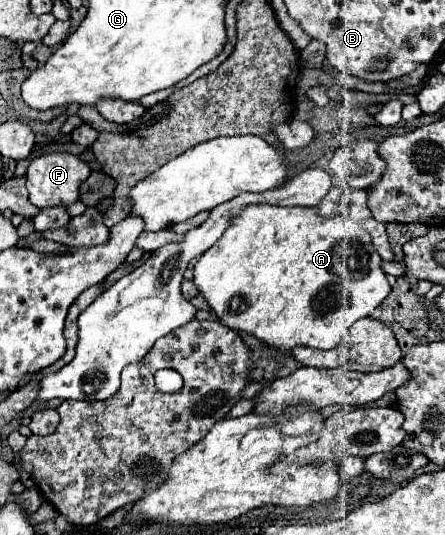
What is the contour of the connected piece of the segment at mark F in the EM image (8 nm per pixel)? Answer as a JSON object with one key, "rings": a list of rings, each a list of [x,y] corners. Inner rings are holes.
{"rings":[[[58,152],[58,154],[44,154],[34,158],[26,172],[26,188],[30,192],[30,202],[38,208],[54,208],[54,206],[70,206],[80,196],[80,184],[90,176],[90,168],[74,154]]]}

